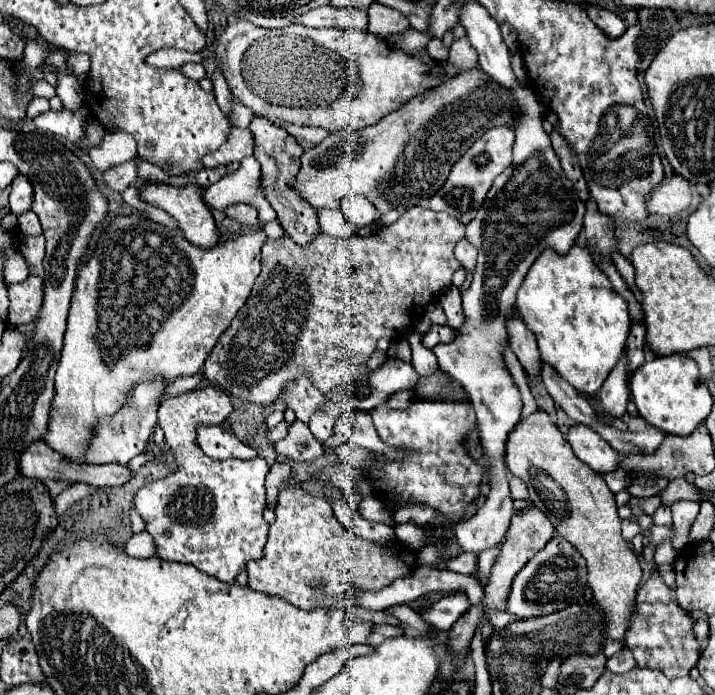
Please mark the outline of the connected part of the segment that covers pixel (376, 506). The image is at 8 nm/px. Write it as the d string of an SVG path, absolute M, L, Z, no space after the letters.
M365 500L361 506L359 506L359 512L363 518L367 520L373 520L373 522L383 522L383 524L389 524L393 526L393 518L389 516L389 512L383 508L383 504L379 500Z

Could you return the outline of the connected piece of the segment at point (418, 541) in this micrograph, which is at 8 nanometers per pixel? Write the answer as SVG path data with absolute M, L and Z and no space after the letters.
M403 522L403 524L395 524L395 536L397 540L401 540L403 544L411 546L411 548L421 548L425 544L425 536L427 530L421 524L415 522Z

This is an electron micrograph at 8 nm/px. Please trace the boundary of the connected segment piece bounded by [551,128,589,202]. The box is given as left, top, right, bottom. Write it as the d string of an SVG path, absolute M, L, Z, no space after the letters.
M553 128L553 132L551 132L551 142L553 142L553 148L555 148L559 160L561 160L561 166L563 166L565 176L573 182L573 186L575 186L579 198L581 198L583 202L587 202L589 190L587 190L587 184L585 184L583 172L581 172L581 168L579 168L579 162L577 162L575 154L569 150L569 146L565 144L565 140L559 136L557 128Z

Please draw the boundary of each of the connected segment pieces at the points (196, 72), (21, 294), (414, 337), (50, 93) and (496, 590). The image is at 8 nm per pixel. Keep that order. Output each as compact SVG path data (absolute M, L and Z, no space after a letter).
M183 64L179 70L191 80L201 80L205 76L205 70L201 64Z
M29 276L25 282L7 286L9 290L9 324L23 326L39 316L43 304L43 282L37 276Z
M411 332L411 334L407 334L407 340L409 340L411 350L413 350L411 364L417 370L417 374L433 374L439 368L437 358L433 358L433 352L421 344L421 334Z
M33 80L33 94L43 98L53 98L56 95L56 89L45 80Z
M529 502L523 510L515 512L515 516L511 520L511 526L507 530L505 542L503 542L503 550L501 550L501 554L499 554L493 570L491 570L487 586L485 586L485 604L487 606L497 608L497 610L505 610L505 598L509 594L511 580L533 558L533 554L537 554L541 548L545 548L545 544L553 538L553 534L555 534L553 524L549 522L549 518L545 518L541 508L533 506L533 502Z

